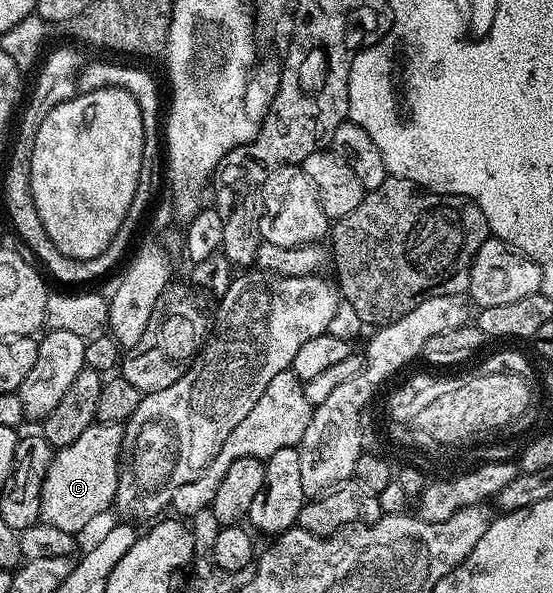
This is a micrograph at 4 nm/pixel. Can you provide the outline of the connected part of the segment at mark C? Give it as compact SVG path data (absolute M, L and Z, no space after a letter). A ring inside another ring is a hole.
M93 423L86 428L69 446L58 449L52 455L51 465L45 474L45 482L41 486L41 502L39 506L40 521L49 526L57 526L57 530L65 530L79 534L86 524L91 524L106 508L115 503L119 462L123 451L123 425Z

